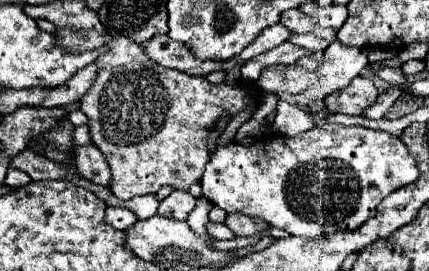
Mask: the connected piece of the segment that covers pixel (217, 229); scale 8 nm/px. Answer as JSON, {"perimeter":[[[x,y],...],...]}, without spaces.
{"perimeter":[[[209,222],[207,224],[207,232],[213,234],[213,238],[217,238],[217,240],[229,240],[229,238],[233,238],[233,232],[225,224],[213,224],[213,222]]]}

